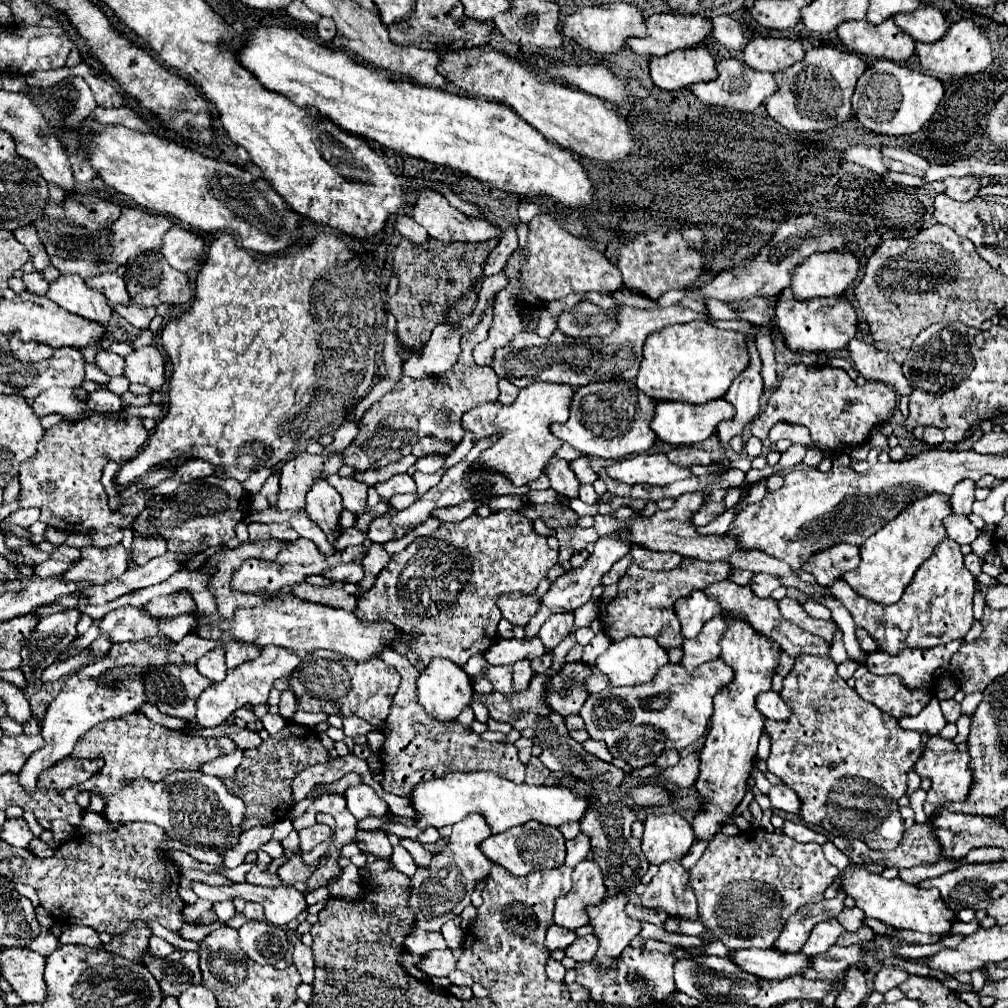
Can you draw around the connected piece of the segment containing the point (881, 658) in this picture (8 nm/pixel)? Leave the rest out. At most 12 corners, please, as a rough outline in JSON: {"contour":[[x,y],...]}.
{"contour":[[975,620],[963,638],[935,648],[907,648],[899,656],[877,650],[873,674],[899,674],[909,688],[935,684],[951,656],[983,632]]}

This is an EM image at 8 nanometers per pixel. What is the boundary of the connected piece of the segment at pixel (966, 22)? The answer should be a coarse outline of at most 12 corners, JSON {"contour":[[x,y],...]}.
{"contour":[[971,18],[935,44],[917,44],[925,70],[969,78],[993,62]]}

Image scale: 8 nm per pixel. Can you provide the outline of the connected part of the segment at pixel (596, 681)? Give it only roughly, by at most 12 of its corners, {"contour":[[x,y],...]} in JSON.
{"contour":[[591,668],[583,686],[589,694],[609,688],[611,682],[603,672]]}

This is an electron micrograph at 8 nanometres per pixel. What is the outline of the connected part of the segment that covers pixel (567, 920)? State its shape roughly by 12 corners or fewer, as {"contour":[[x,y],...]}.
{"contour":[[583,860],[573,888],[555,902],[555,924],[587,924],[585,908],[601,904],[607,888],[599,866]]}

